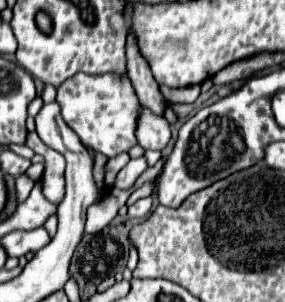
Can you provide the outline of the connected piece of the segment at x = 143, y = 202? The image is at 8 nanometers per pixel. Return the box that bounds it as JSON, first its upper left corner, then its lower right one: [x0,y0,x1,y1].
[129,198,153,218]

